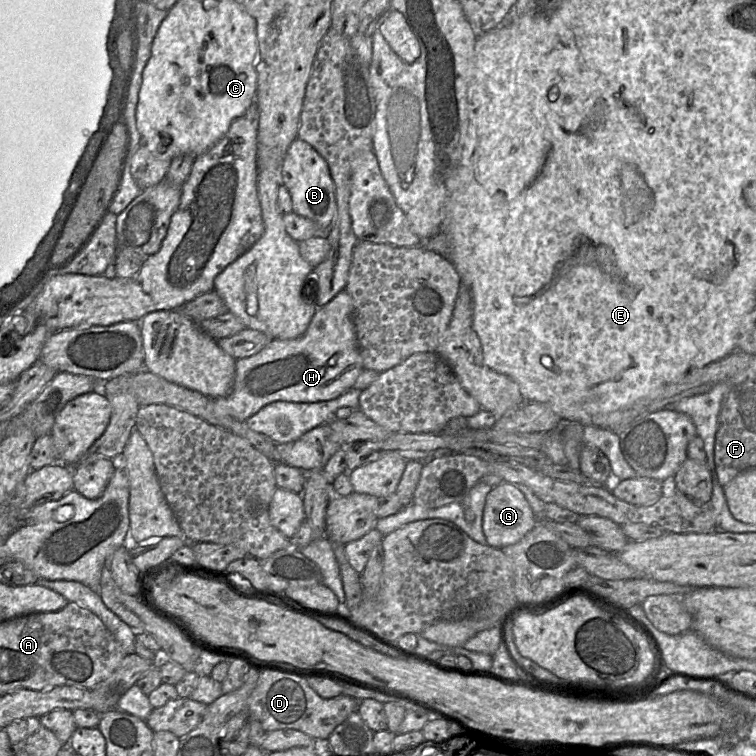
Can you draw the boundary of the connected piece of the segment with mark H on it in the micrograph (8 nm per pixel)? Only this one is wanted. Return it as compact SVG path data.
M343 289L326 305L317 308L302 336L290 340L272 339L255 355L236 359L231 392L225 397L213 398L217 414L244 422L261 408L276 401L327 401L353 388L364 368L352 309L352 298Z

